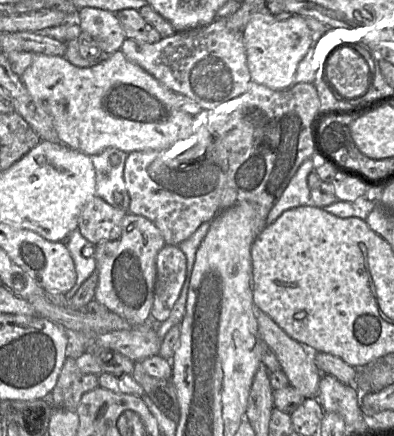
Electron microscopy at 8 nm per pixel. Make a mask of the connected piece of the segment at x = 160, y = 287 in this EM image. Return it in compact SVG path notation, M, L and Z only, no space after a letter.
M165 244L156 256L151 319L155 323L166 320L177 301L186 275L186 257L177 245Z

